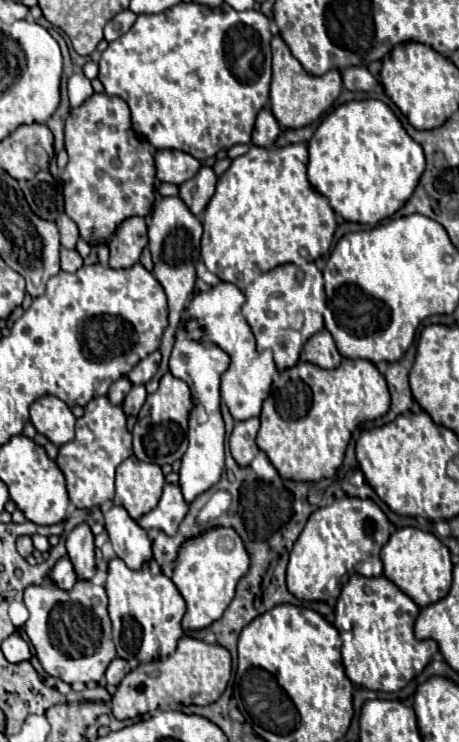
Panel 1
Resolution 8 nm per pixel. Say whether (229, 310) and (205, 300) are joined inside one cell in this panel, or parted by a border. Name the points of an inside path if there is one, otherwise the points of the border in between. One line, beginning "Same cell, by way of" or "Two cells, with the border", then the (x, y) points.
Same cell, by way of (219, 300)

